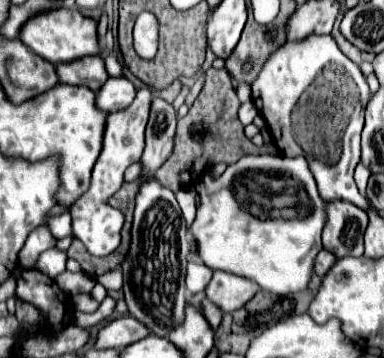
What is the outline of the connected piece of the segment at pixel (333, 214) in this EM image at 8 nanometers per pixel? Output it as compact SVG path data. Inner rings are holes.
M329 201L325 207L325 227L323 227L323 247L331 253L335 253L339 259L353 255L353 257L361 257L363 255L363 231L367 227L367 213L349 203L349 201Z

